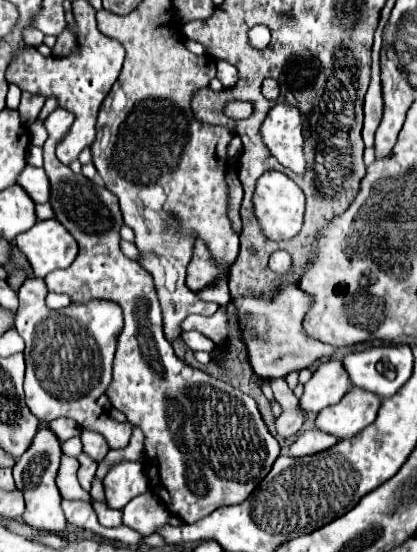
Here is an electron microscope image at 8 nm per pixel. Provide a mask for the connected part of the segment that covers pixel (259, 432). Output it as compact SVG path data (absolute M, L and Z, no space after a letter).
M56 108L44 122L48 130L48 140L44 144L44 170L50 178L50 204L56 212L56 220L76 238L80 252L76 260L66 270L50 272L44 280L50 292L60 292L72 296L72 302L86 302L92 298L112 300L122 306L124 310L124 330L118 338L118 350L114 358L114 376L112 384L106 390L112 406L120 410L128 422L138 426L144 432L144 464L156 470L158 482L150 482L156 496L166 504L166 508L178 516L184 524L194 524L214 510L222 506L242 504L252 490L266 478L274 460L280 454L278 440L268 432L262 414L256 402L240 392L238 388L230 386L228 382L210 376L198 368L184 364L176 358L170 342L164 338L164 324L162 324L162 308L156 296L154 278L146 272L136 260L130 260L120 250L120 226L122 214L118 208L118 200L112 192L104 186L76 176L68 166L64 166L56 158L56 146L68 134L74 124L74 114L62 108Z

